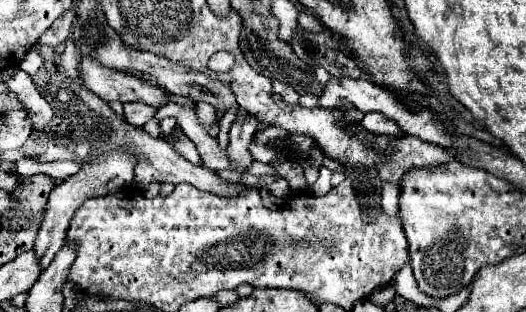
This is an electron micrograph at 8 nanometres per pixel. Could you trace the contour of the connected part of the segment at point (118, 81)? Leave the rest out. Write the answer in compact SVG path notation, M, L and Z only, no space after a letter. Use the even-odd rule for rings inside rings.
M81 57L77 67L85 87L99 95L103 101L141 101L153 107L161 107L167 103L167 95L161 89L151 87L127 73L103 67L93 57Z

